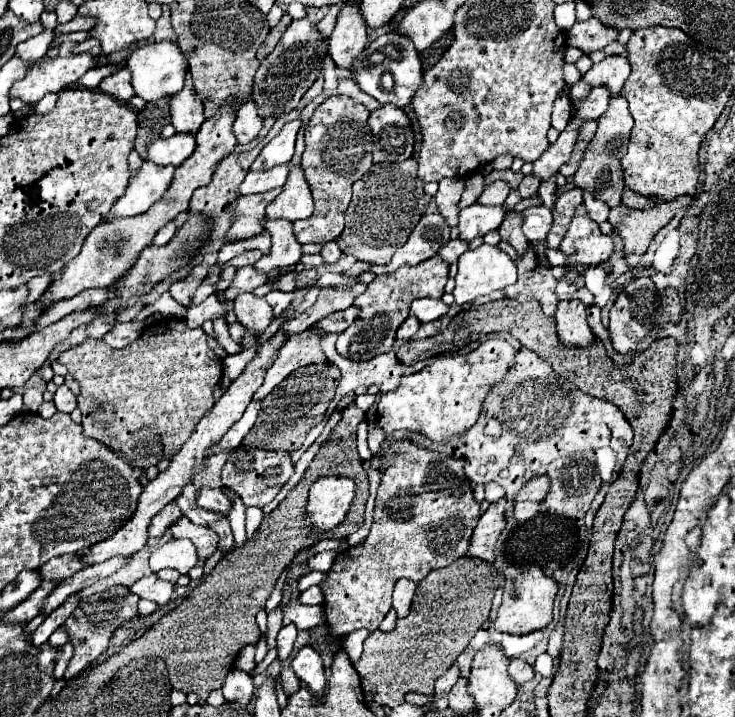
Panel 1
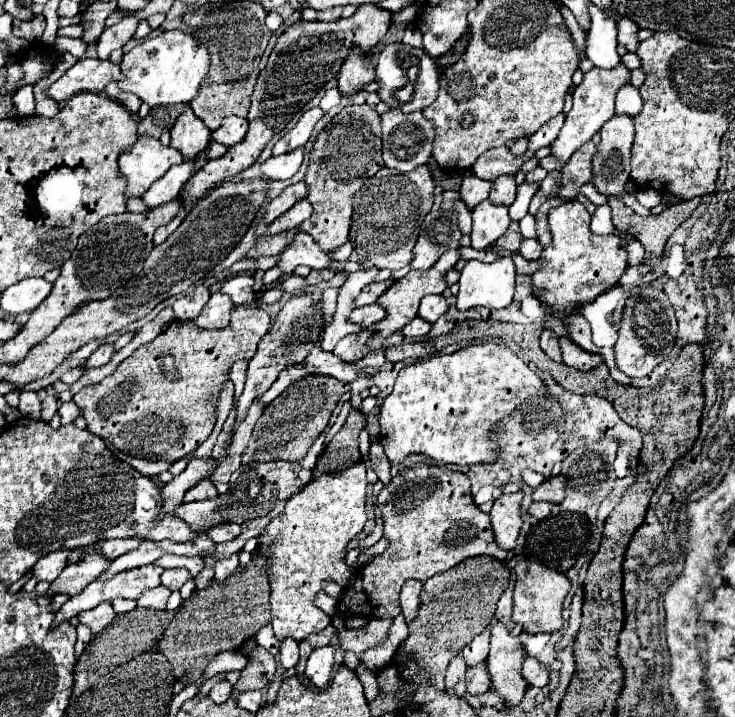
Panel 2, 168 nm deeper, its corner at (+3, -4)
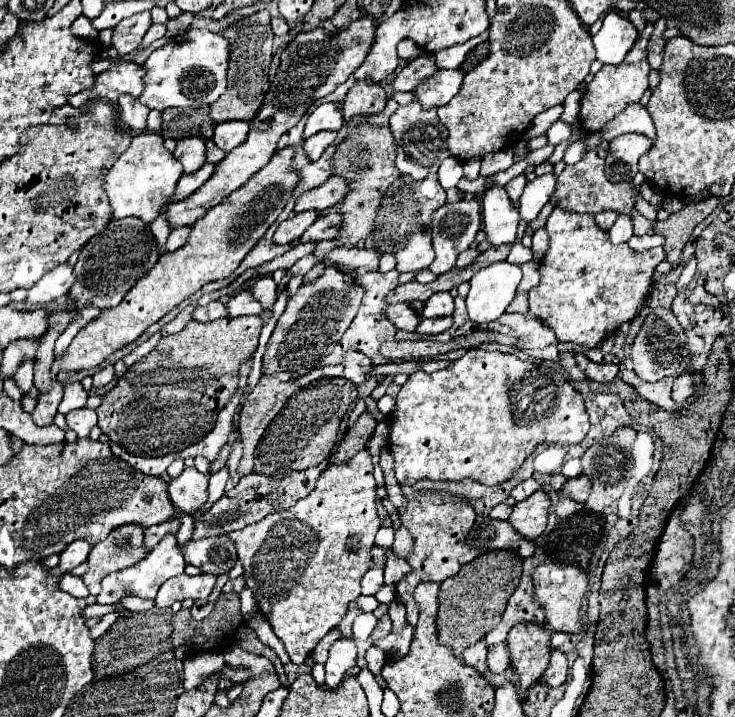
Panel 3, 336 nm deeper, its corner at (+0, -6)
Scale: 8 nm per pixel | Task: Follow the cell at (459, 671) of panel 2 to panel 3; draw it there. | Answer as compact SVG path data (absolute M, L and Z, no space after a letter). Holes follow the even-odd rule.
M479 640L479 642L475 642L473 646L469 646L469 648L461 654L461 660L463 660L467 666L477 668L479 674L483 674L483 672L487 670L487 666L485 666L485 654L487 654L485 642Z

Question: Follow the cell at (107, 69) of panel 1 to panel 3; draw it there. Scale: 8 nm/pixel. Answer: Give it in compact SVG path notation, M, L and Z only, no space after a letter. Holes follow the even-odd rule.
M191 28L185 34L165 46L151 52L151 56L141 66L145 70L143 84L145 90L139 96L139 102L147 108L165 110L169 106L181 108L199 108L215 102L227 86L227 40L209 30Z

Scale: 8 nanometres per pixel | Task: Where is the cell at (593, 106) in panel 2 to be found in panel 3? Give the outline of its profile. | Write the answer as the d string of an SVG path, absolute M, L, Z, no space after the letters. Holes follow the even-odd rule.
M647 24L645 30L641 32L641 38L639 42L635 44L635 48L625 56L625 60L619 64L619 66L603 66L595 76L593 80L587 84L587 90L581 98L581 110L579 110L579 122L581 126L587 130L587 132L597 132L599 128L603 128L605 122L609 122L615 114L619 114L627 104L631 102L639 102L643 92L649 88L649 82L647 82L647 74L649 74L649 64L645 60L645 46L647 46L647 40L653 32L653 26Z

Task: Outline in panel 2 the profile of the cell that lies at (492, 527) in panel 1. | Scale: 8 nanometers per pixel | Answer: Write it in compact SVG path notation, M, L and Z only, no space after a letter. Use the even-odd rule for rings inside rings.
M524 492L516 494L502 494L490 512L492 530L496 536L496 544L504 550L512 550L516 546L516 538L522 528L522 504Z

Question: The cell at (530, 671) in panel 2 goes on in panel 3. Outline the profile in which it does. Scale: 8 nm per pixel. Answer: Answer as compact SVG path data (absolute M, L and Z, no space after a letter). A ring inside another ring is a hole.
M553 650L549 658L549 666L543 674L543 680L547 686L561 686L567 680L567 658L561 650Z

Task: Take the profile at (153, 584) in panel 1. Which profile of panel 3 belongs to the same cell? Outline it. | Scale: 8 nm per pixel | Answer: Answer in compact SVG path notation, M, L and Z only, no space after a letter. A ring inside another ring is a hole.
M175 534L165 536L141 562L133 564L131 568L125 568L125 570L105 576L101 582L101 592L97 596L97 602L99 604L115 604L125 596L139 596L139 598L153 600L165 580L179 576L185 570L185 560L183 560L183 556L179 556L179 552L175 552L175 544L177 544Z

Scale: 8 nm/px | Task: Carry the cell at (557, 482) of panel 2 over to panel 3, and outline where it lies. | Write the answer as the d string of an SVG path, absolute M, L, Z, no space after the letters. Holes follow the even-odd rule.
M577 476L577 478L567 480L563 484L563 488L559 490L559 494L567 496L567 498L571 498L575 502L587 500L587 496L589 496L589 480L587 480L587 476Z

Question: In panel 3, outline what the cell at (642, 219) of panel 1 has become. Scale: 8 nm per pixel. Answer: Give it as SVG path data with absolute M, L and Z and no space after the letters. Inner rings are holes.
M711 196L705 198L697 204L687 204L683 210L671 214L667 220L647 220L643 218L637 210L631 214L633 220L633 232L635 234L661 234L665 238L665 254L667 254L667 262L677 268L681 264L681 250L685 246L685 242L689 240L693 228L705 220L715 206L719 204L719 198Z

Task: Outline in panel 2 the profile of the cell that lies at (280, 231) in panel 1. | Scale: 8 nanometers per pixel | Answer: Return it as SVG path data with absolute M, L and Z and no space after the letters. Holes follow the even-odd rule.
M298 234L294 238L294 242L280 254L278 266L286 274L292 274L294 268L300 264L322 270L322 268L328 268L332 264L332 258L330 258L330 252L322 250L310 234Z

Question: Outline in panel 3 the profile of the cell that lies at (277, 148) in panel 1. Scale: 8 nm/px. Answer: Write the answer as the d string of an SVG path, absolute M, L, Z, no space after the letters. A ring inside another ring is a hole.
M325 102L317 106L305 124L305 138L321 132L321 130L339 130L343 126L343 110L341 102Z

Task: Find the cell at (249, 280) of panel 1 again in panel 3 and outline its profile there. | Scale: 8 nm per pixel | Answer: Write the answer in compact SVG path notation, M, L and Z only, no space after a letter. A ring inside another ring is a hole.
M305 256L301 260L297 260L289 270L287 270L287 276L303 276L311 266L315 266L317 260L313 256Z

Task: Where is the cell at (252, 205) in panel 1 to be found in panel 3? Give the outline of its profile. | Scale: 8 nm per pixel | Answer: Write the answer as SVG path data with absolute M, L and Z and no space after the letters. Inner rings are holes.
M331 176L325 184L307 190L305 194L301 194L295 202L293 212L303 212L303 210L325 210L331 208L333 204L337 204L339 200L343 200L347 192L347 182L341 176Z

